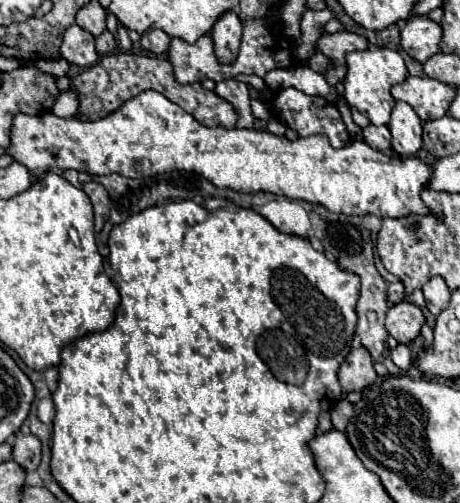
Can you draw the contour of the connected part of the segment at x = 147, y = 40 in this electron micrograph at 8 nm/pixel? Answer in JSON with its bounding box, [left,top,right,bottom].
[140,30,170,56]

